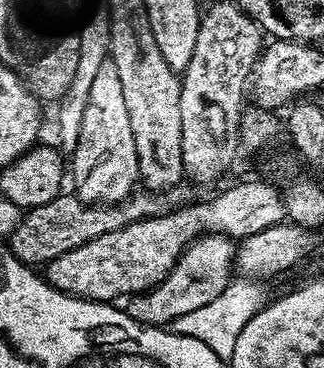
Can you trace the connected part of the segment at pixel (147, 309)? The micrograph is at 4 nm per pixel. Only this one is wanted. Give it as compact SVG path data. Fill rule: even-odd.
M222 234L197 238L159 286L135 295L127 303L128 313L146 326L164 328L176 323L182 316L210 304L233 281L236 248L237 243Z

